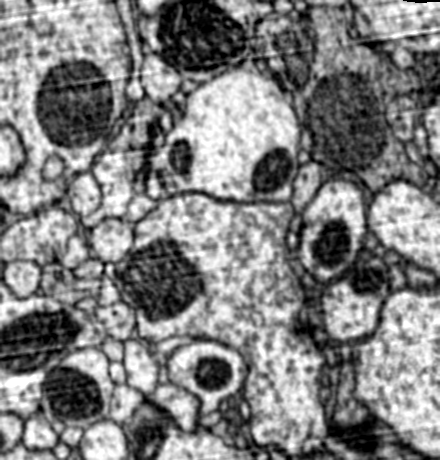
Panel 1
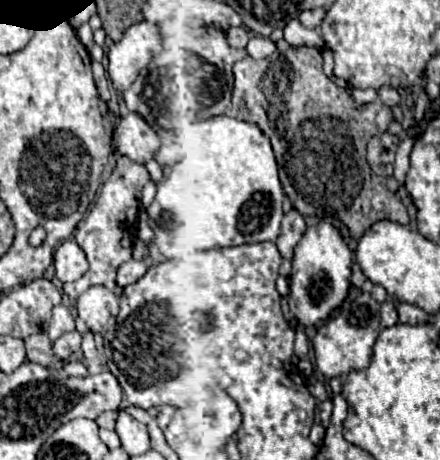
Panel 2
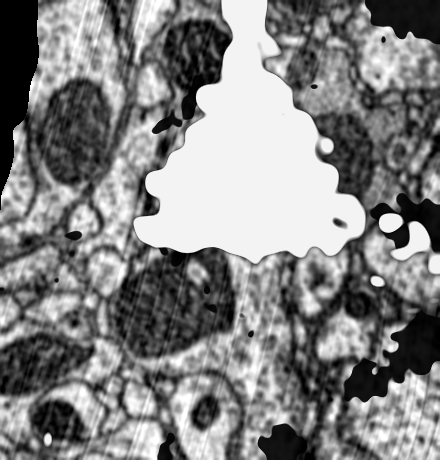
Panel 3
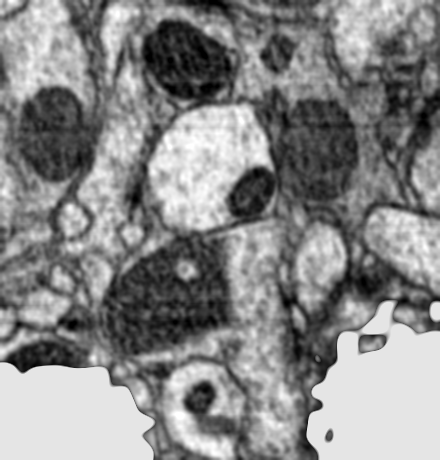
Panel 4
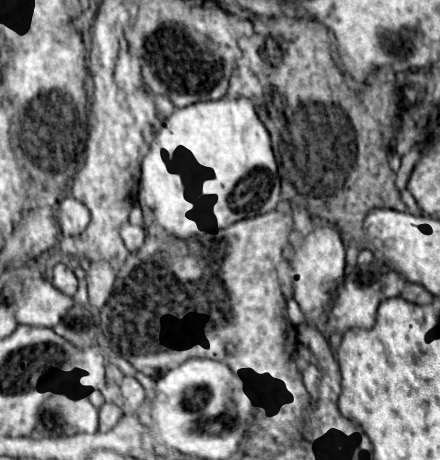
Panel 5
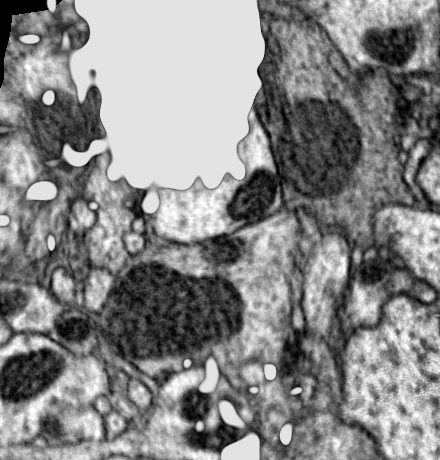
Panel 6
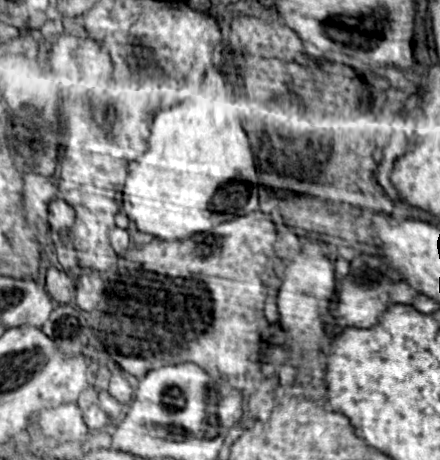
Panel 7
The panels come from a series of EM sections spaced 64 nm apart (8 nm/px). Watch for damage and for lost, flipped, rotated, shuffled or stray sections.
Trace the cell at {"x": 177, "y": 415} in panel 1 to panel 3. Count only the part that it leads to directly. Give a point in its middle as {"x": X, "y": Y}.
{"x": 144, "y": 441}

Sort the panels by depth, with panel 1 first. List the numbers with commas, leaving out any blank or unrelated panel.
1, 2, 3, 4, 5, 6, 7

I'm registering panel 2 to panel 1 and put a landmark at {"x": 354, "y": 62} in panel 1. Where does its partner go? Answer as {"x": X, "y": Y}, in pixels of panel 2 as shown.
{"x": 333, "y": 101}

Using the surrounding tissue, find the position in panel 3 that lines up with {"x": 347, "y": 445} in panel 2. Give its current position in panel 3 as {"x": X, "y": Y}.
{"x": 343, "y": 441}

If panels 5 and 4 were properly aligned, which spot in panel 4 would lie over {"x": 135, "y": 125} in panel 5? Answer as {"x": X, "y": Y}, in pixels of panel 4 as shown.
{"x": 139, "y": 126}

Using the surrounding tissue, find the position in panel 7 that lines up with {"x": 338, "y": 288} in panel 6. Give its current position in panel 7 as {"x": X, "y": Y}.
{"x": 321, "y": 291}

